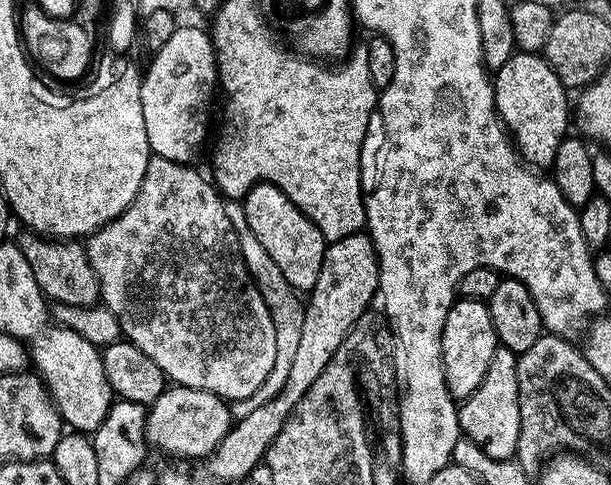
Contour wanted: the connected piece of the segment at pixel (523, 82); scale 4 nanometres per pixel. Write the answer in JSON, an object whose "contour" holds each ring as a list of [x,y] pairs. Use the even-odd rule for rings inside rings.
{"contour":[[[540,53],[512,54],[512,58],[495,70],[496,113],[504,122],[521,158],[532,167],[551,166],[558,147],[569,136],[569,90],[558,79]],[[544,165],[544,166],[540,166]]]}

